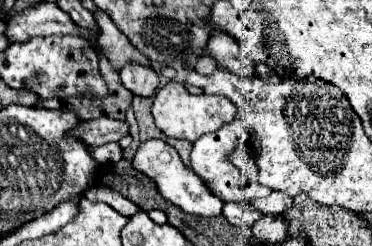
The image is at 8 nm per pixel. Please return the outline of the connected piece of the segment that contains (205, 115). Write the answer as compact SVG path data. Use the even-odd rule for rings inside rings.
M170 81L168 85L164 85L154 99L154 107L152 107L152 115L156 121L156 127L174 139L186 139L190 143L194 143L196 139L200 139L206 133L218 131L220 127L228 125L230 121L234 121L236 117L236 105L222 95L190 95L182 83Z

